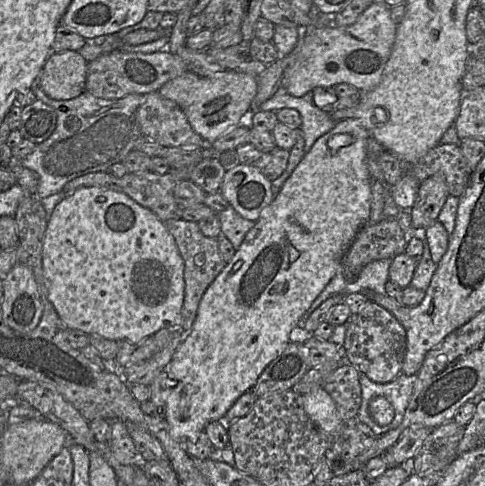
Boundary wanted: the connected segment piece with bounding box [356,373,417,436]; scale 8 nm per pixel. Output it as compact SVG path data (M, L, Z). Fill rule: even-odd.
M360 373L361 405L356 419L366 424L376 436L397 428L404 419L416 380L417 374L405 375L400 373L394 380L388 383L377 383L370 380L365 374ZM376 396L385 397L393 406L393 423L388 427L378 425L370 416L369 402Z

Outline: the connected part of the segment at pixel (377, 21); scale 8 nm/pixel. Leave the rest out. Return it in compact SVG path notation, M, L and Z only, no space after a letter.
M375 1L349 26L314 27L309 25L303 29L294 49L282 61L284 71L282 86L294 97L302 97L317 87L333 88L340 83L347 83L360 92L375 88L381 81L385 65L390 57L395 42L397 24L391 18L391 7L384 2Z

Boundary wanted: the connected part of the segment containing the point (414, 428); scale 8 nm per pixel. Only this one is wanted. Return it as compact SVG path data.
M412 425L406 428L400 435L397 442L381 454L388 465L388 468L411 461L417 451L422 447L424 441L432 429L422 425Z

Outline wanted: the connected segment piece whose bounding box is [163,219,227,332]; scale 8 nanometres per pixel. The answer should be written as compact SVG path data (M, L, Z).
M171 219L163 223L169 233L174 237L184 260L185 297L182 307L182 328L186 332L190 332L202 296L209 285L223 270L227 262L220 255L217 238L206 237L201 232L197 222Z

